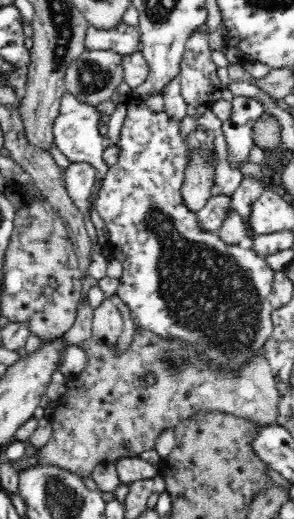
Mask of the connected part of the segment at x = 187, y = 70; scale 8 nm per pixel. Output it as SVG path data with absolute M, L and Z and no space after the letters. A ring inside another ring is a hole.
M195 32L191 38L185 43L184 51L179 61L178 79L180 82L180 92L185 103L187 104L186 114L199 116L207 110L212 109L212 105L215 101L221 99L221 81L217 77L217 66L211 59L211 48L209 47L207 34Z

